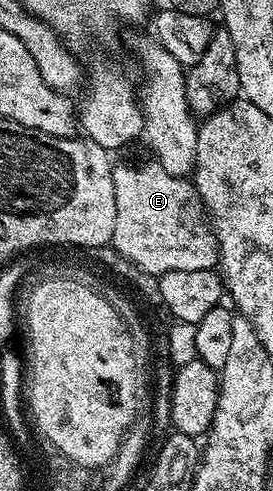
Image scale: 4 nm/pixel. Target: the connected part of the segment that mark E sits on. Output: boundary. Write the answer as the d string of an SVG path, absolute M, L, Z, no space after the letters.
M154 162L140 168L116 163L113 194L117 194L117 222L110 246L142 271L158 278L173 270L212 270L218 265L215 229L190 179L169 174Z

